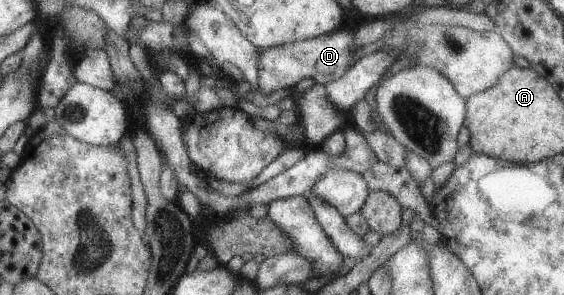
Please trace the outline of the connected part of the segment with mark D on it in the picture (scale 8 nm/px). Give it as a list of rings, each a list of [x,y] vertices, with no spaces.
[[[335,30],[314,39],[289,42],[273,48],[259,49],[259,82],[257,89],[269,95],[283,88],[294,89],[295,85],[305,78],[313,78],[319,84],[327,84],[345,76],[353,68],[354,55],[360,48],[355,45],[355,32]]]

